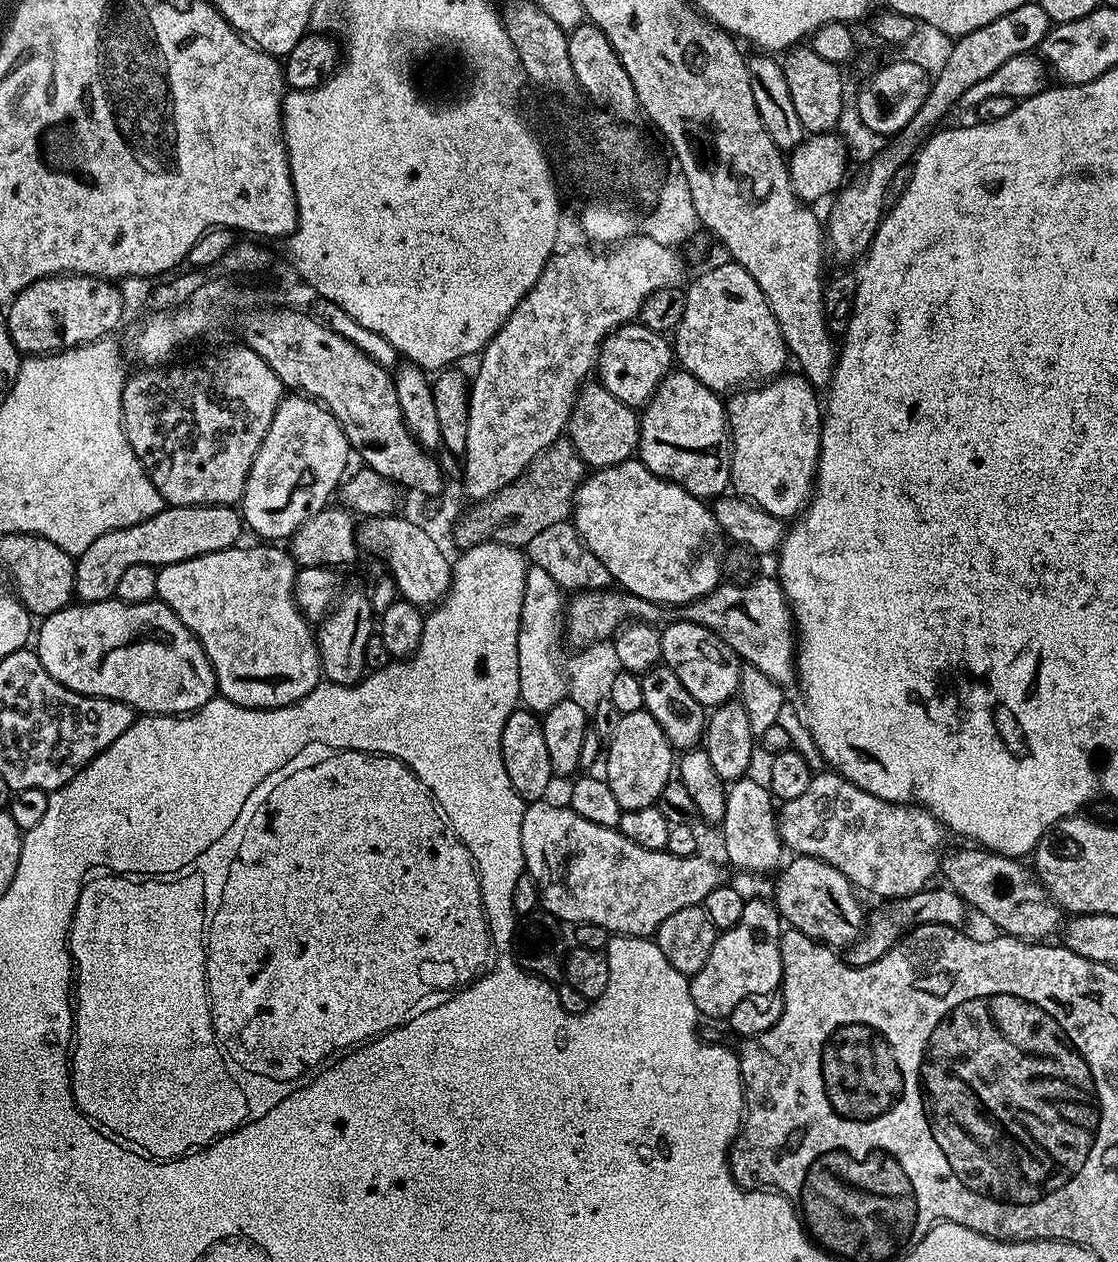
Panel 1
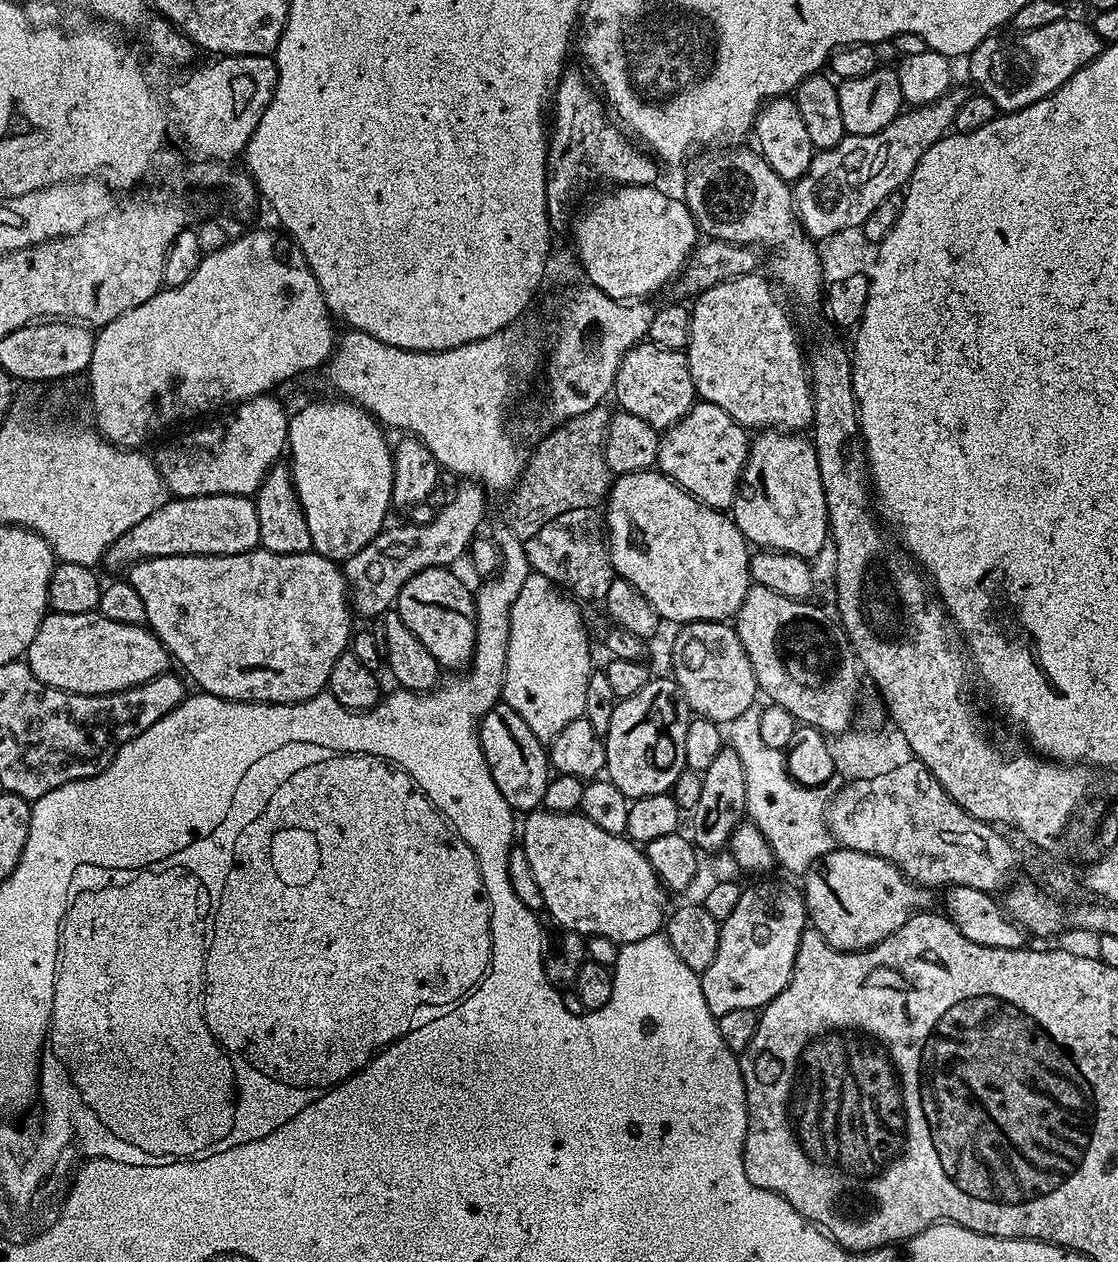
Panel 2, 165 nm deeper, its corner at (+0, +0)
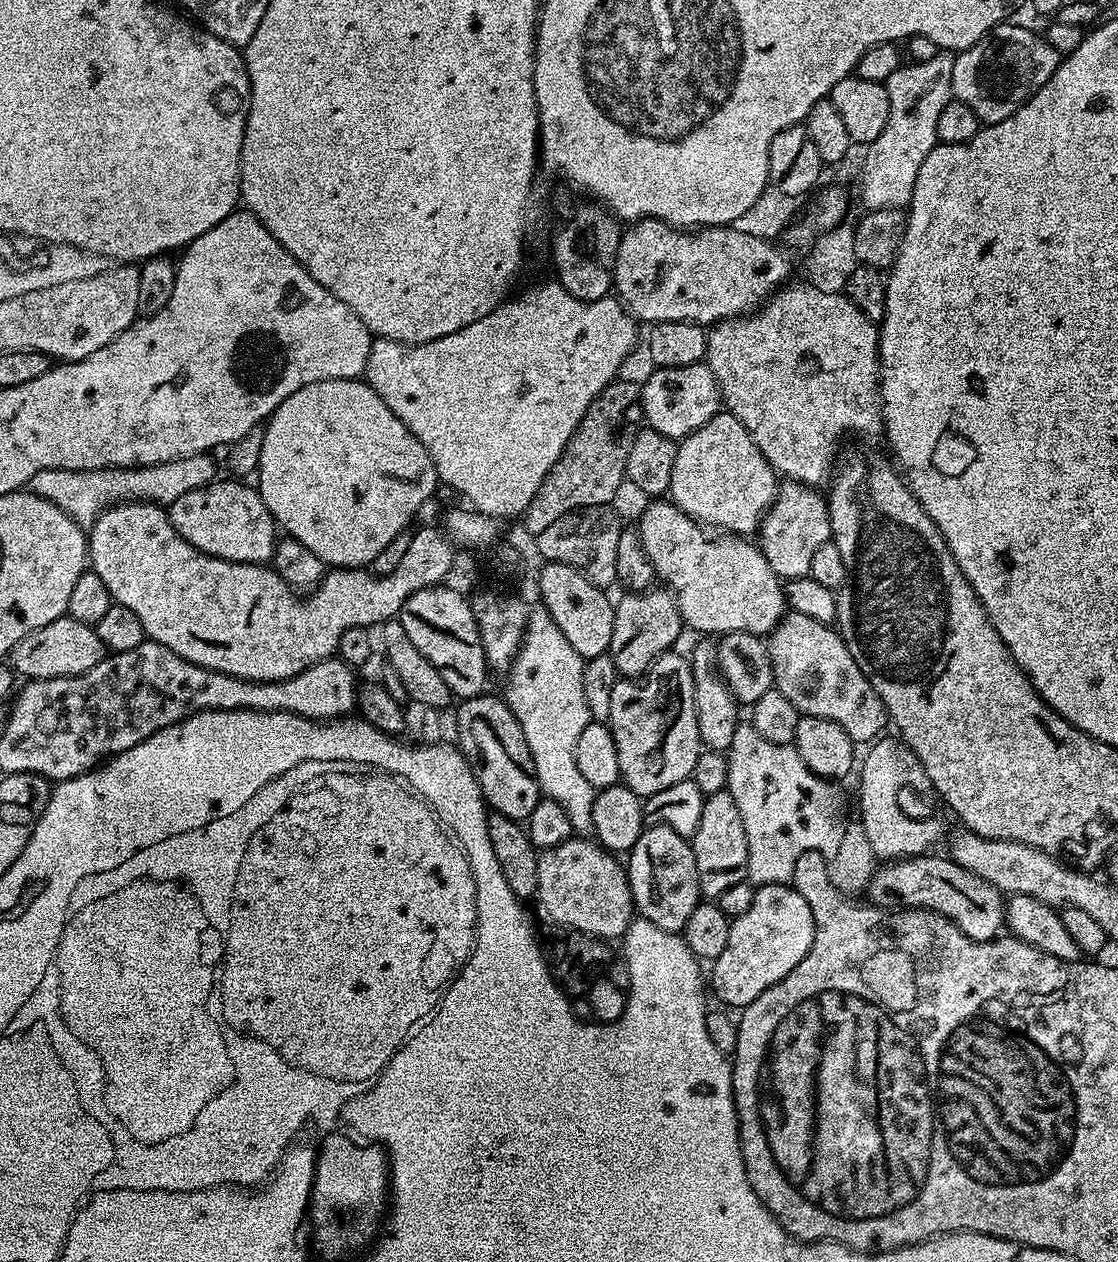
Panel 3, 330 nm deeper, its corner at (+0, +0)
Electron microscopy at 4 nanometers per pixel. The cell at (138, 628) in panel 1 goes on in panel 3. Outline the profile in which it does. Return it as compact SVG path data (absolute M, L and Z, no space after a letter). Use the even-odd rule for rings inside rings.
M67 614L60 616L50 626L42 626L34 630L10 653L10 664L17 677L24 676L28 680L49 680L50 678L66 678L67 676L83 676L98 662L103 660L106 650L98 638L95 627L83 624Z

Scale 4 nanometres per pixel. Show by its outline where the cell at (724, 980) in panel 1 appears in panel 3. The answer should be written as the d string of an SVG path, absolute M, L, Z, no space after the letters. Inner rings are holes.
M791 883L759 885L754 902L750 902L750 910L732 920L726 950L722 950L722 954L718 954L711 965L711 991L713 988L717 998L729 1004L724 1006L742 1010L754 1002L758 994L782 982L782 978L786 978L786 974L790 974L790 970L794 970L794 966L806 958L814 942L815 929L814 914L810 914L806 898L802 898L802 894L798 894Z

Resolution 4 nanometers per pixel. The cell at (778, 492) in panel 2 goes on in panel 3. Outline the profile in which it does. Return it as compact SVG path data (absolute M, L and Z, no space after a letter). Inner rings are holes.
M796 480L781 483L776 490L776 497L758 529L758 547L760 553L770 562L770 570L787 582L794 578L802 578L813 571L812 563L816 560L816 551L831 541L830 514L828 501L820 496L815 487L799 484Z

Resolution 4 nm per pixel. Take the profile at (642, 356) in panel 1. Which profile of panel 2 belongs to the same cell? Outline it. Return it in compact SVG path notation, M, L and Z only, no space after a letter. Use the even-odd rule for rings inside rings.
M651 342L638 343L624 355L622 366L618 366L614 400L615 396L623 411L642 418L642 422L650 422L658 430L677 424L698 400L687 355Z

